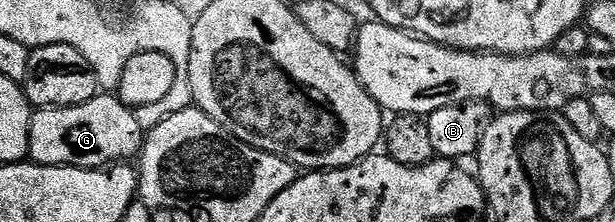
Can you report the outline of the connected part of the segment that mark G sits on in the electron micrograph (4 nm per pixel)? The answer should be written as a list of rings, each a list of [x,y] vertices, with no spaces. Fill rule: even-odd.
[[[109,92],[71,108],[37,110],[29,129],[29,158],[38,166],[74,166],[99,170],[138,157],[143,145],[143,127],[136,113]]]

